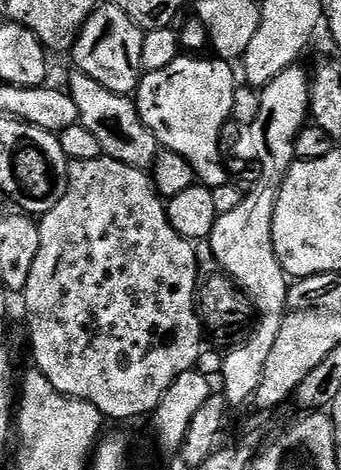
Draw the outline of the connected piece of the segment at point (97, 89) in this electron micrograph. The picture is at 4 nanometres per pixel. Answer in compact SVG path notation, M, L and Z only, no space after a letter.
M73 70L71 74L66 87L74 105L78 105L80 124L90 129L90 133L94 133L98 145L102 145L104 154L109 155L114 161L122 161L122 165L141 169L151 168L158 144L150 129L146 129L135 102L129 96L110 93L106 85L98 85L94 77L86 77L81 71Z

